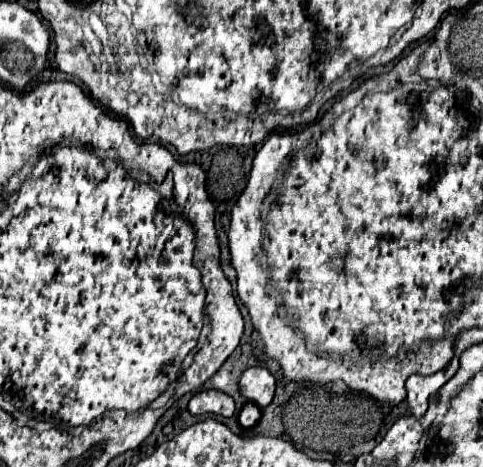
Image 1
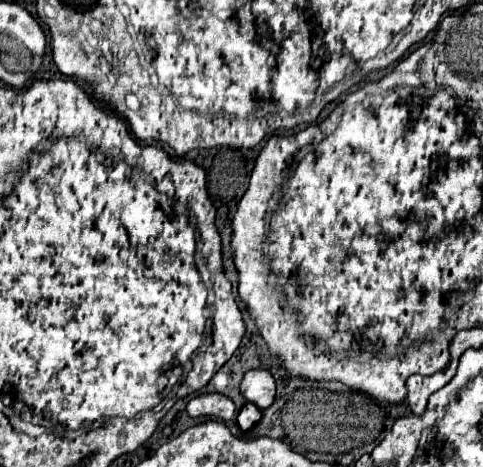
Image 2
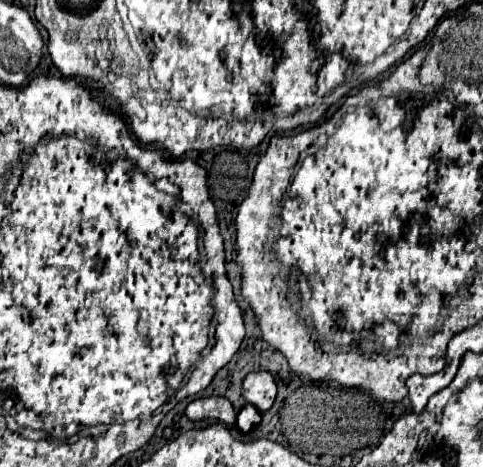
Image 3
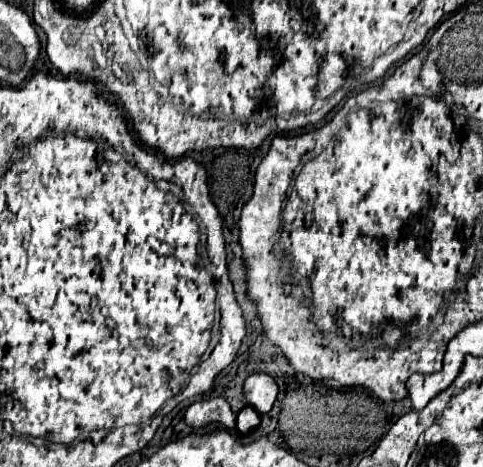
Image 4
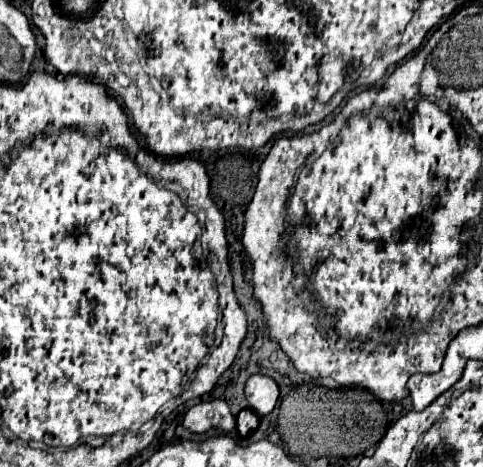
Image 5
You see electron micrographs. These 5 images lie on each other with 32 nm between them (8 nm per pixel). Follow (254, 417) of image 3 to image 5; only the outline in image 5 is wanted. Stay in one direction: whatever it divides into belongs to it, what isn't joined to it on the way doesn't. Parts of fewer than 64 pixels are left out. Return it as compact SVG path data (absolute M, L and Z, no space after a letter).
M244 408L238 416L236 416L236 430L240 432L240 436L246 436L248 432L256 430L260 424L260 416L256 416L256 412L252 412L250 408Z

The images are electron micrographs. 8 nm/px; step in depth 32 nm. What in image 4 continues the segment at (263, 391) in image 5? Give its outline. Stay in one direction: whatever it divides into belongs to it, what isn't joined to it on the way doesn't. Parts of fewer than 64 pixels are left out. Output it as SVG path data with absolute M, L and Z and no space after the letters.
M254 372L244 382L244 396L250 406L254 406L260 414L266 414L274 406L274 400L278 396L278 386L270 374Z

